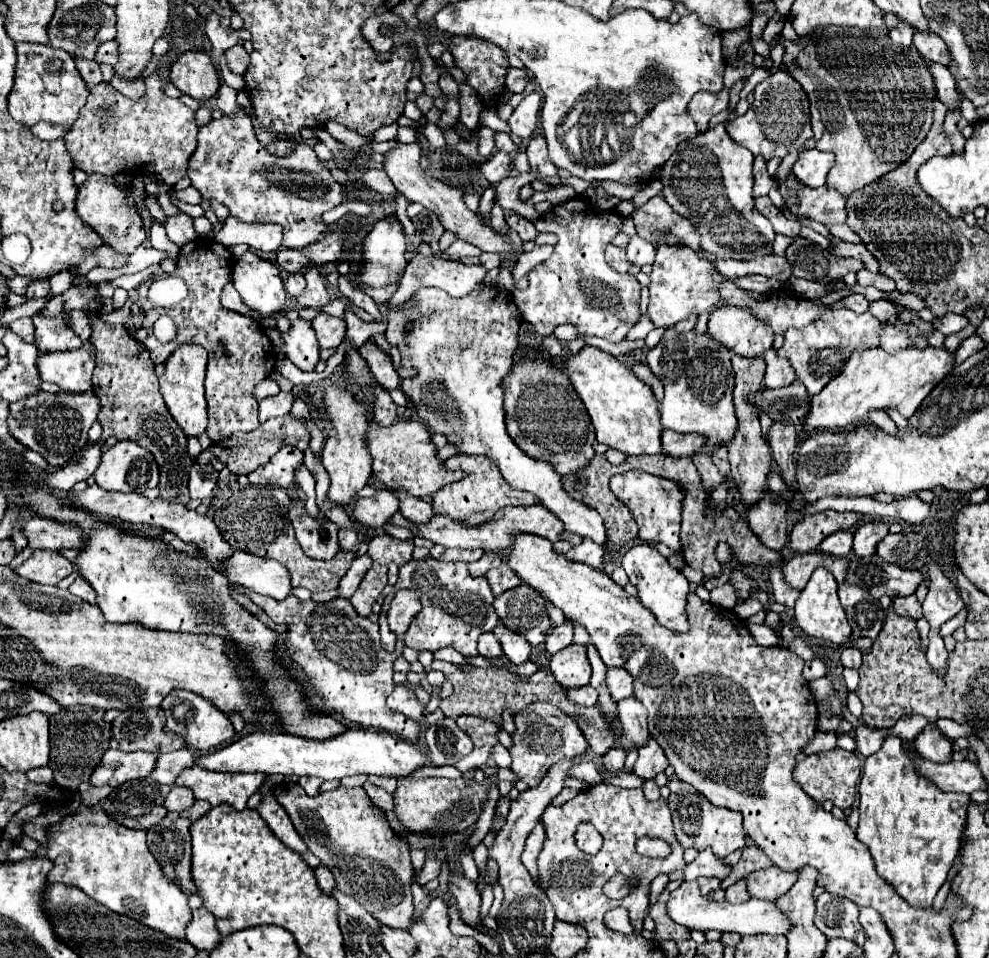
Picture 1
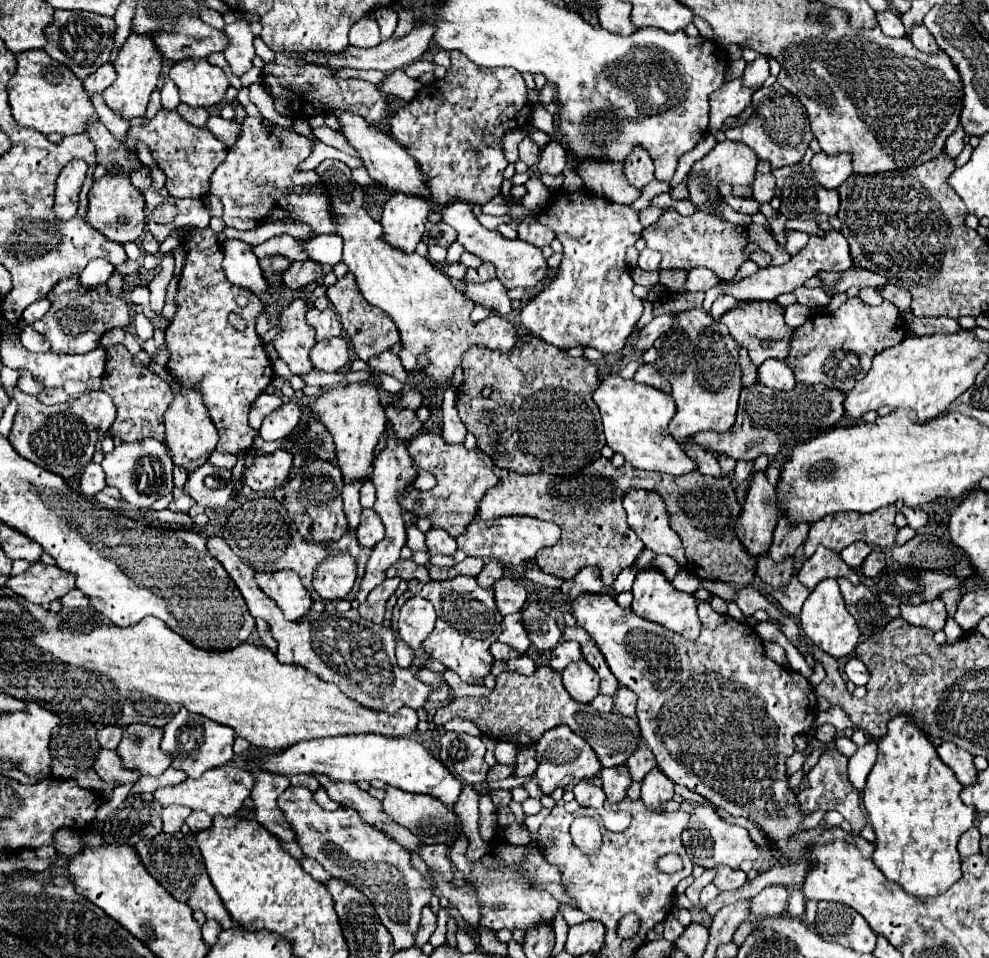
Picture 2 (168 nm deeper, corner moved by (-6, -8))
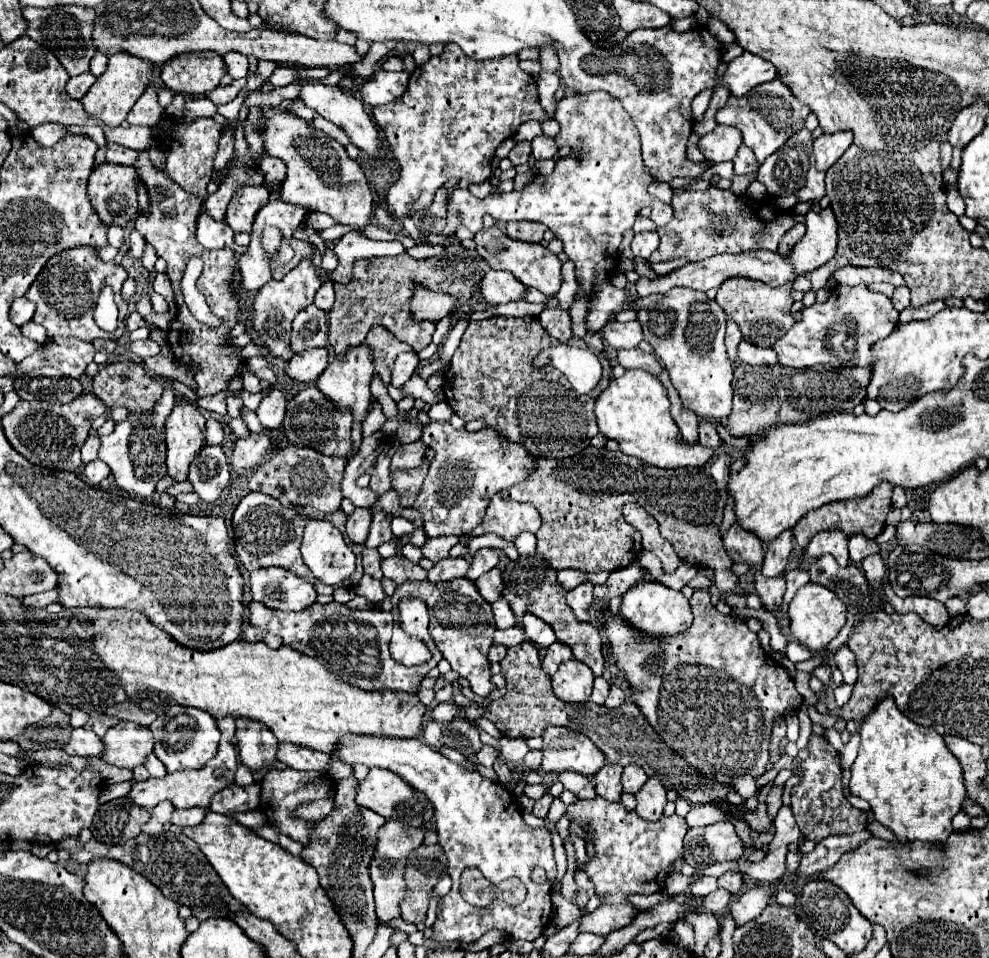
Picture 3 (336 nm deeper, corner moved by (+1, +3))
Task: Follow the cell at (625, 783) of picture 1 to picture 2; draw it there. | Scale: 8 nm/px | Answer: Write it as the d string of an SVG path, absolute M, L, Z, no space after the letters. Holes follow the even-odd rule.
M581 781L573 787L573 793L575 793L575 801L581 805L581 807L595 807L595 809L601 809L603 803L605 803L605 793L599 785L593 785L589 781Z

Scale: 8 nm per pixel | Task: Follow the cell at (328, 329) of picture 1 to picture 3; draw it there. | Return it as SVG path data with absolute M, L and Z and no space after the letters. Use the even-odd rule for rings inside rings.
M316 348L292 356L288 360L284 374L298 382L312 382L324 372L326 364L328 364L328 348Z

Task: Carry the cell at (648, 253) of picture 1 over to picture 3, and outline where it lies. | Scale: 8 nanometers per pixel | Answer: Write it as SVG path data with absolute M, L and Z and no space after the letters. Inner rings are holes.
M656 230L652 232L638 232L632 240L632 252L640 258L648 258L660 244L660 238L656 234Z

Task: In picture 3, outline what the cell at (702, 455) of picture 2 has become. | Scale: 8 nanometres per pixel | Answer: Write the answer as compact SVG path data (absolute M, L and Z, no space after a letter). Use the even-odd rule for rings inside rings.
M662 370L658 374L658 380L664 384L664 388L668 390L668 398L672 402L672 408L670 408L670 414L672 418L676 420L682 436L686 442L698 442L698 416L694 416L694 412L690 412L688 408L682 408L682 402L680 402L680 396L676 392L676 388L670 384L670 378L668 378L668 372Z

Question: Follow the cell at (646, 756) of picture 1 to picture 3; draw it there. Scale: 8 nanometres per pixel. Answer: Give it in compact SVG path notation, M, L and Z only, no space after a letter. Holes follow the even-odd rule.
M648 778L644 788L636 794L636 814L644 820L656 822L662 818L666 806L666 788L658 778Z

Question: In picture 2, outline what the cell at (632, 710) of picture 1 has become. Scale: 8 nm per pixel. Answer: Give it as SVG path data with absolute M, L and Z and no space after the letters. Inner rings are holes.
M641 737L641 747L637 747L637 751L629 757L627 767L629 767L629 771L631 771L633 781L643 781L643 777L645 777L653 767L657 767L657 761L655 761L653 753L649 751L649 747L645 747L645 739L643 739L643 737Z

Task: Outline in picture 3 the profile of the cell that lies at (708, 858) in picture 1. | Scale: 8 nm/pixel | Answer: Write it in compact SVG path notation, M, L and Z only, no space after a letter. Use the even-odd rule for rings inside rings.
M726 872L724 876L718 878L718 886L728 890L730 894L740 894L742 892L742 884L744 884L744 878L738 872Z

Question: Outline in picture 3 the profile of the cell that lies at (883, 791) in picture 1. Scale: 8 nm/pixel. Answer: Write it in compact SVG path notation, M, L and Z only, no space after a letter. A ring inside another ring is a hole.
M888 696L866 716L860 724L860 748L858 758L852 766L852 780L848 786L850 794L870 802L874 818L890 828L900 842L938 842L944 844L946 838L954 832L952 818L960 812L966 798L966 788L962 780L962 766L958 758L948 752L946 742L932 728L922 728L908 720L894 704L894 698Z

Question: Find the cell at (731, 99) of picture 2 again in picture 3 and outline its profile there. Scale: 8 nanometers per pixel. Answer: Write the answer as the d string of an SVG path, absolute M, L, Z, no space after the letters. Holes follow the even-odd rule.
M744 52L742 56L734 58L728 64L726 74L724 74L724 80L730 86L730 92L734 96L744 96L754 86L776 80L776 78L778 78L778 72L776 72L774 64L760 56L754 56L750 52Z

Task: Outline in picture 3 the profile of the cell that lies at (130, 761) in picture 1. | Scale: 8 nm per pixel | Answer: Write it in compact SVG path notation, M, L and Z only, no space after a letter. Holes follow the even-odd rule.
M74 728L70 734L68 744L64 746L64 752L70 756L102 756L104 744L102 740L98 740L98 736L94 732L88 732L84 728Z

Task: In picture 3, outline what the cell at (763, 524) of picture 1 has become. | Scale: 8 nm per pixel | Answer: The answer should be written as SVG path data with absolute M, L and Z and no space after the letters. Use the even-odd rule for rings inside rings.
M762 574L756 576L756 592L762 600L764 610L768 610L768 612L776 612L780 608L784 588L786 588L784 576L778 576L778 578L766 578Z

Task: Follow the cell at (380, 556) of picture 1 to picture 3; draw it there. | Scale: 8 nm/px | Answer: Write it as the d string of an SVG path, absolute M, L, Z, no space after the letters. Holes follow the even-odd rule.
M392 556L392 558L384 558L382 560L382 574L390 580L394 580L398 586L404 584L406 580L418 582L418 580L426 580L426 570L422 570L418 564L410 562L404 556Z

